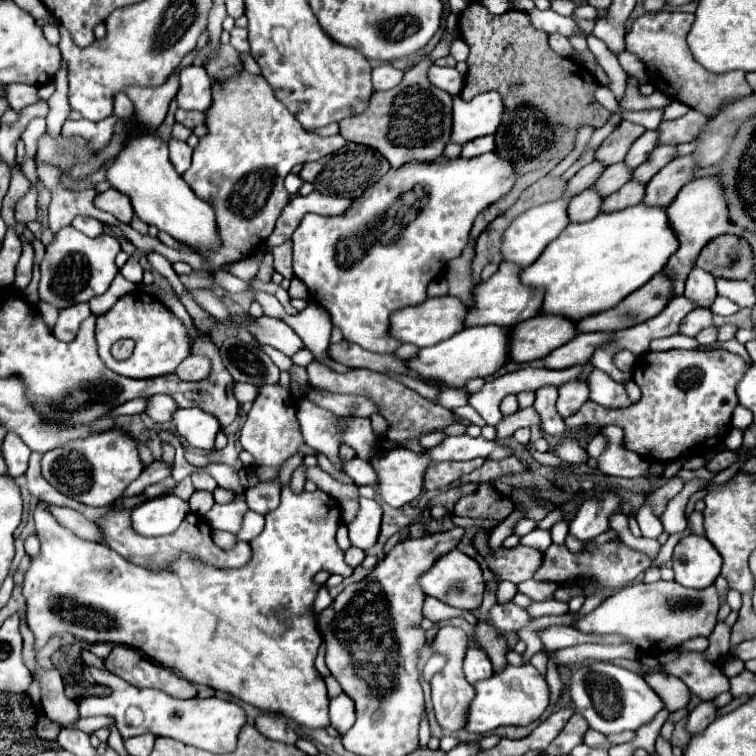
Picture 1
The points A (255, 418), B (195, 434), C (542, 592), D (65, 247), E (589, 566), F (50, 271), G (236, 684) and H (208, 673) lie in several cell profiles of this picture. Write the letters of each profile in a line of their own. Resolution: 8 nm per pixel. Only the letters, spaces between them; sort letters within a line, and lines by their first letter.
A
B
C
D F
E
G H

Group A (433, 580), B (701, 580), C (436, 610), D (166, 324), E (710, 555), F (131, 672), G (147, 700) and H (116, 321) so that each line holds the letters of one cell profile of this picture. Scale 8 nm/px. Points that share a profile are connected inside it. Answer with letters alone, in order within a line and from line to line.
A
B E
C
D H
F
G

